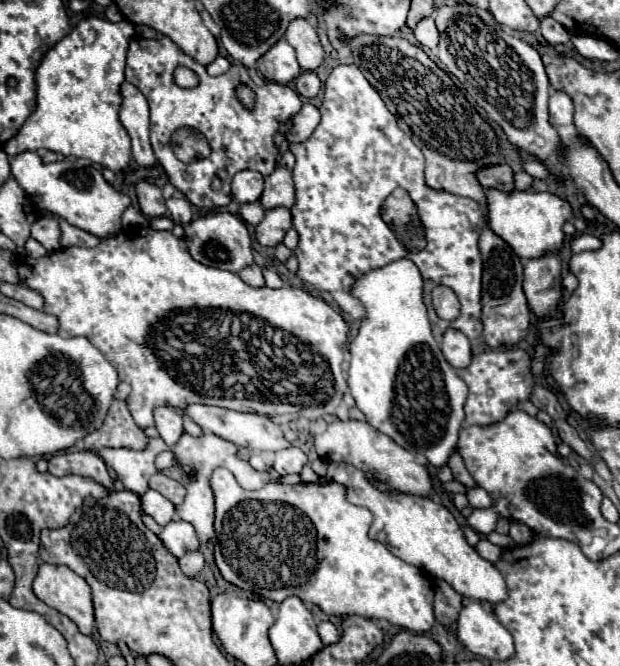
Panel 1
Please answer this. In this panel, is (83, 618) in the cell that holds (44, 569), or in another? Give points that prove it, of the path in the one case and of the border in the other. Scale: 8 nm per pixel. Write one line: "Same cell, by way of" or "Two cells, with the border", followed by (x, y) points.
Same cell, by way of (88, 614)

